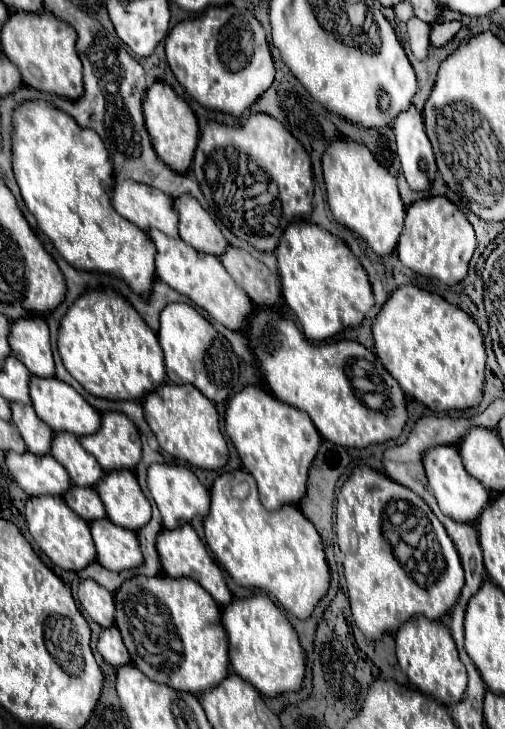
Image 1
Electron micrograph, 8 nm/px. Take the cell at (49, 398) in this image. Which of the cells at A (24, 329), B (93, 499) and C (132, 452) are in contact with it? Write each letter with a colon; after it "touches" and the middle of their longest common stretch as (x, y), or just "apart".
A: touches (42, 377)
B: apart
C: touches (96, 431)

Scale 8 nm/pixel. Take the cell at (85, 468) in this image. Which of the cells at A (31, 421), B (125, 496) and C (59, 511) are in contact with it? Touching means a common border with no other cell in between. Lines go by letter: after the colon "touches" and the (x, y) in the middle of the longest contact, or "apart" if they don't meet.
A: touches (51, 443)
B: touches (100, 479)
C: apart

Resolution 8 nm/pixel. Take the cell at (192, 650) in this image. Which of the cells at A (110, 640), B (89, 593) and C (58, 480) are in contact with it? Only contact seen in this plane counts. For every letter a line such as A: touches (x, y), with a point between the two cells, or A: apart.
A: touches (123, 642)
B: touches (115, 609)
C: apart

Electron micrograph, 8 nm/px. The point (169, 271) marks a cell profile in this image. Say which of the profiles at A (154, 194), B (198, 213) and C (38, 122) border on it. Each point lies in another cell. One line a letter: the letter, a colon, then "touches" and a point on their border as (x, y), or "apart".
A: touches (163, 233)
B: touches (196, 250)
C: touches (155, 253)

